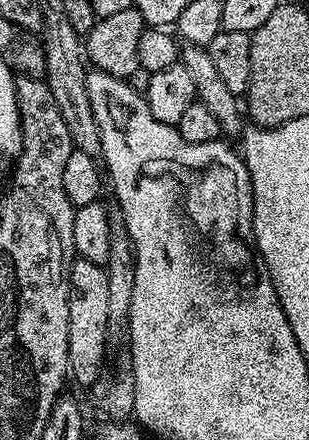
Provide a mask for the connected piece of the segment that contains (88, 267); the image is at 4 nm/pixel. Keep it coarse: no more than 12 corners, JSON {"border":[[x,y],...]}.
{"border":[[69,268],[69,366],[102,379],[109,343],[106,269]]}

